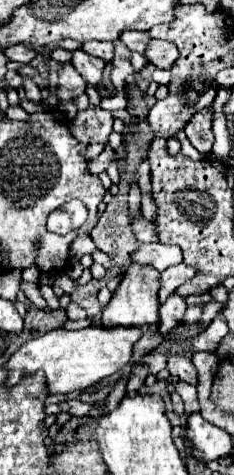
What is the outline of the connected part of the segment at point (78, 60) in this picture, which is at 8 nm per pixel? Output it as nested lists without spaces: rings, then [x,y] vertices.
[[[76,49],[76,51],[70,51],[72,53],[72,65],[76,67],[76,71],[94,87],[100,89],[100,95],[106,97],[110,95],[108,91],[102,89],[102,69],[104,69],[104,61],[98,59],[98,57],[92,57],[88,53],[84,53],[82,49]]]

